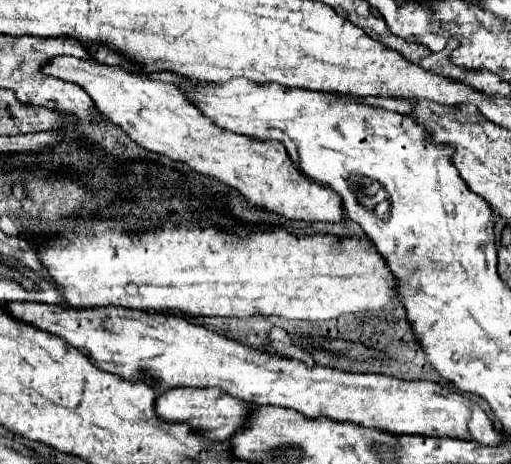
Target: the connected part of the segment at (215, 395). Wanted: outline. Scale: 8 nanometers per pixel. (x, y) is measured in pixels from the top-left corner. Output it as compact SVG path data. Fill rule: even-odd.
M175 388L173 392L165 392L157 396L155 400L155 414L165 422L183 422L189 424L197 434L201 434L205 440L223 442L229 440L231 434L241 430L245 426L245 416L249 414L251 404L229 398L225 392L217 388L207 390L193 390L193 388Z

